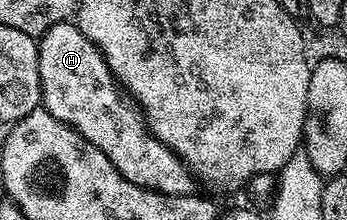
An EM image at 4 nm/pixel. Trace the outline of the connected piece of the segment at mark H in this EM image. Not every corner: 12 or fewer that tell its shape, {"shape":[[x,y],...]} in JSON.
{"shape":[[77,22],[38,39],[41,106],[132,185],[192,195]]}

